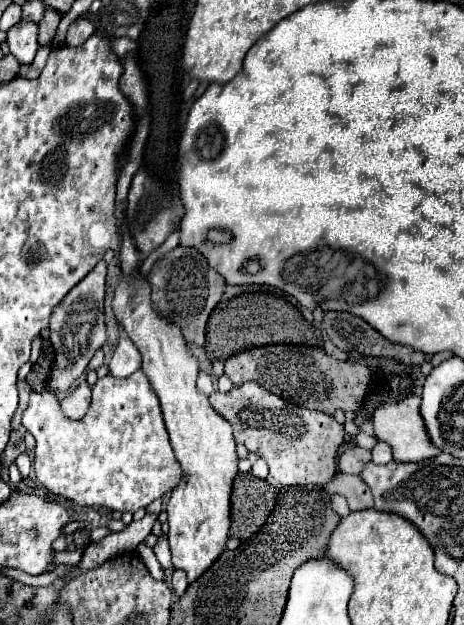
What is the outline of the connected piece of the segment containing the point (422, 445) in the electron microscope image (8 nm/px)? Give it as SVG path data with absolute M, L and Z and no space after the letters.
M402 395L400 399L384 401L372 415L372 427L378 441L384 441L392 447L392 457L398 463L418 463L430 457L436 457L440 451L428 441L424 421L420 417L420 397L418 395Z

